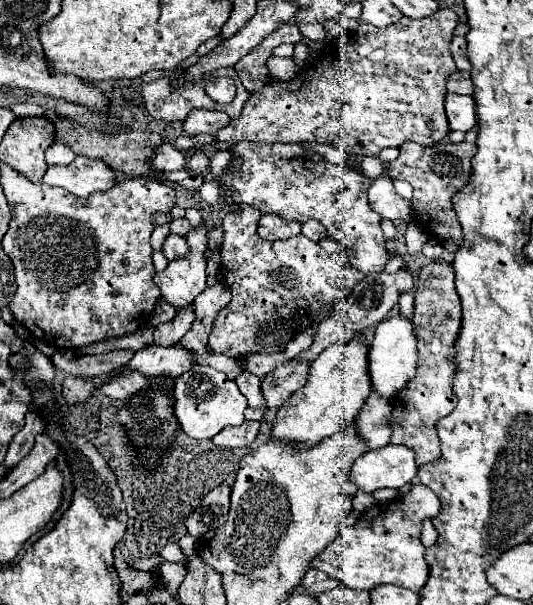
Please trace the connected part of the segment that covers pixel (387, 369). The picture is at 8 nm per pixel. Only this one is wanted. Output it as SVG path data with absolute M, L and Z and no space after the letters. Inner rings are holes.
M402 314L382 320L374 332L374 338L370 342L370 378L372 388L386 398L394 398L416 374L416 356L418 356L416 332L418 328L414 326L412 318L406 318Z

